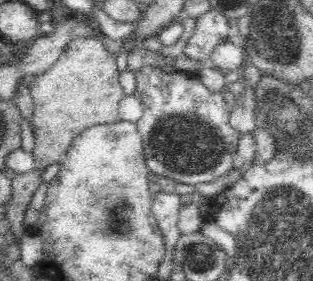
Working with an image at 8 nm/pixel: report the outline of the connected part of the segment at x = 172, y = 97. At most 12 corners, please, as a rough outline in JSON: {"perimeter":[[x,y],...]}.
{"perimeter":[[135,72],[150,173],[196,185],[237,163],[228,90]]}

